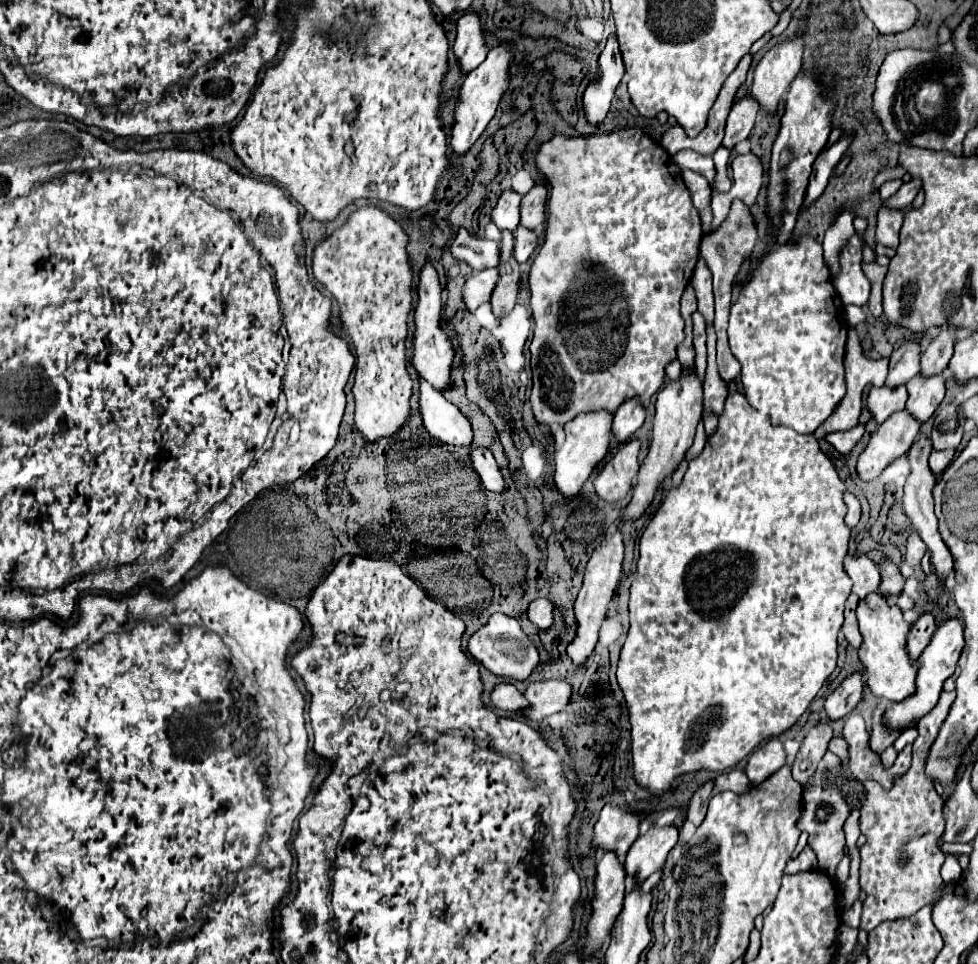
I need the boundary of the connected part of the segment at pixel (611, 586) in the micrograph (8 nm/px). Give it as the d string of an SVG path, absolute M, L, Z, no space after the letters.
M613 529L611 533L607 533L603 543L593 551L593 555L587 563L587 569L585 569L583 587L579 589L579 595L575 599L573 609L575 609L575 619L577 619L577 633L575 633L573 641L567 645L567 655L573 661L573 665L583 665L595 649L595 643L599 639L599 629L601 629L603 621L607 619L609 601L613 599L617 581L621 577L621 563L623 563L623 535L621 535L621 531Z

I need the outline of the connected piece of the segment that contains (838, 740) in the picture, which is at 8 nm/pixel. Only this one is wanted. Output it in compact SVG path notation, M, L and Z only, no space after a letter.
M833 737L829 741L829 751L833 751L845 765L847 765L847 755L845 755L845 745L847 741L843 741L843 737Z

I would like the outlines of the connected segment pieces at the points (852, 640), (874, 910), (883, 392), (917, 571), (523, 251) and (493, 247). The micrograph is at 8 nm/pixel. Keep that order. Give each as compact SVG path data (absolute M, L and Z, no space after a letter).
M851 593L849 599L847 599L847 605L845 605L845 623L843 623L843 635L849 641L849 645L853 645L853 647L859 647L861 641L863 641L861 639L861 633L857 629L857 619L855 619L857 603L859 603L859 597L855 597Z
M943 691L937 705L917 721L917 739L913 743L913 763L909 767L909 771L905 775L895 777L893 787L889 791L883 791L879 787L875 787L873 781L863 781L865 787L865 799L861 803L861 833L867 835L867 843L859 849L861 855L861 891L865 893L865 901L863 901L863 913L861 913L861 929L863 931L871 931L875 925L883 923L883 921L891 921L891 919L901 919L901 917L909 917L915 911L919 911L923 905L931 903L933 899L933 891L943 883L939 869L945 861L945 855L939 851L939 843L937 839L943 835L945 829L945 817L943 817L943 799L935 793L933 789L933 781L925 775L923 767L925 767L925 757L927 751L931 747L931 743L937 737L939 725L945 721L947 711L951 707L951 703L955 701L955 693L953 691Z
M905 385L899 387L873 387L867 397L867 409L871 417L881 425L889 415L903 411L907 401L907 389Z
M911 533L911 537L907 539L907 553L905 553L905 559L911 561L913 565L913 577L919 579L919 581L925 581L925 573L921 571L921 555L927 551L925 543L921 541L921 537L917 533Z
M519 227L515 233L515 247L513 247L513 257L517 263L525 263L531 253L537 247L537 235L525 227Z
M463 227L457 231L453 243L449 245L449 253L455 261L463 261L475 271L497 267L499 263L499 243L475 237Z

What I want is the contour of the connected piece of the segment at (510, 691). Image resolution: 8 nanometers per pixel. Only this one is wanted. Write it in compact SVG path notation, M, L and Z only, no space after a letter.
M497 683L489 695L489 701L501 711L519 713L523 707L527 707L527 699L521 695L521 691L517 691L513 683Z

